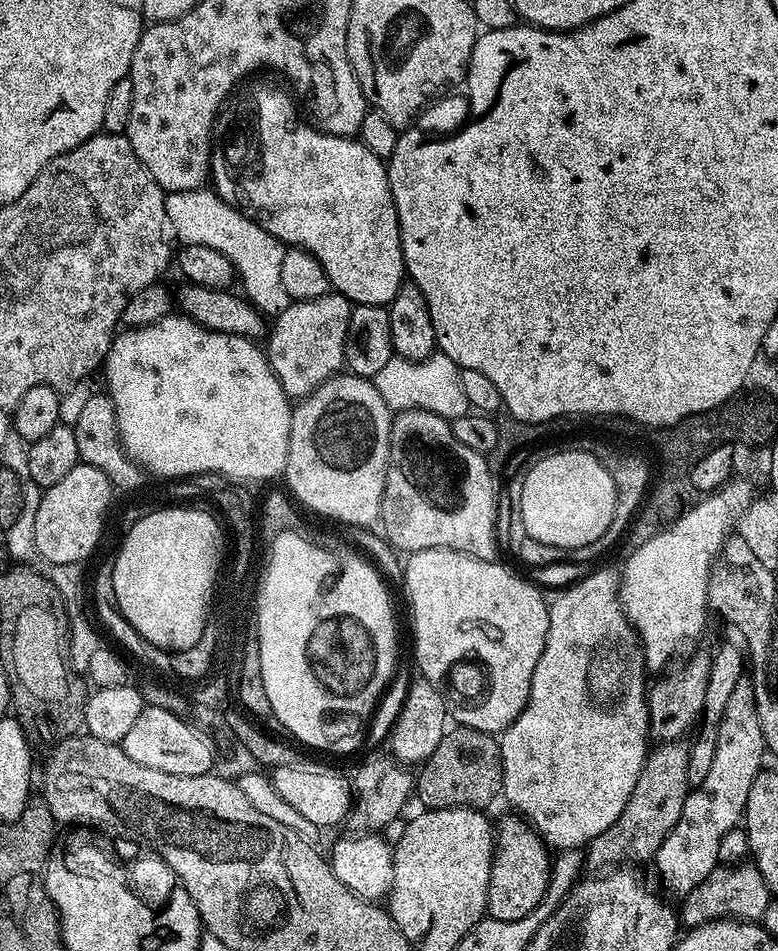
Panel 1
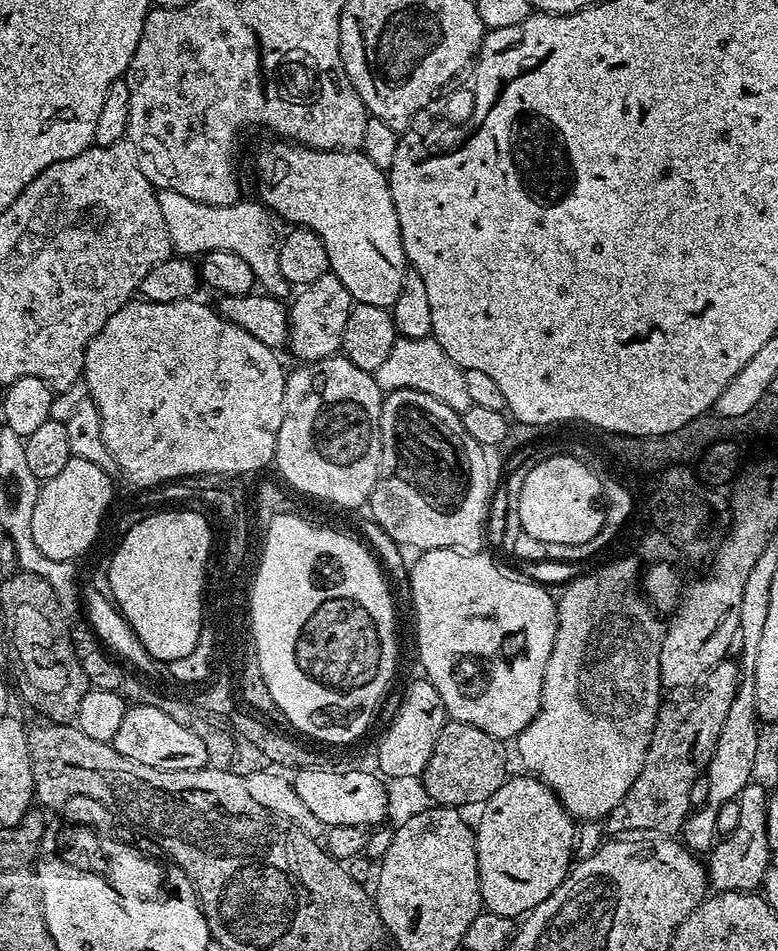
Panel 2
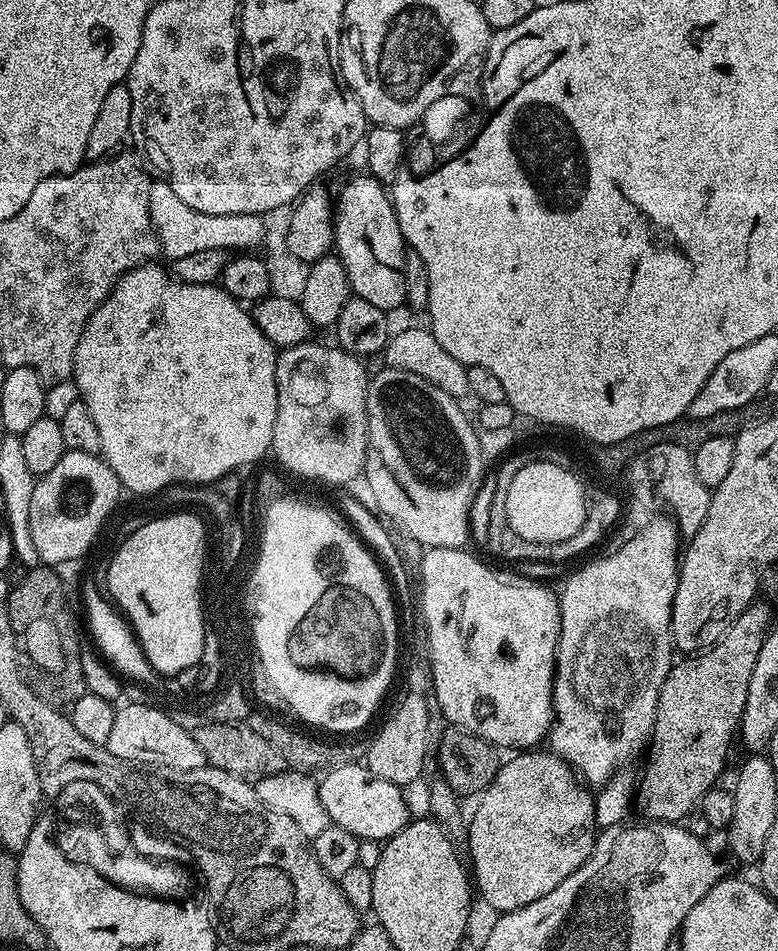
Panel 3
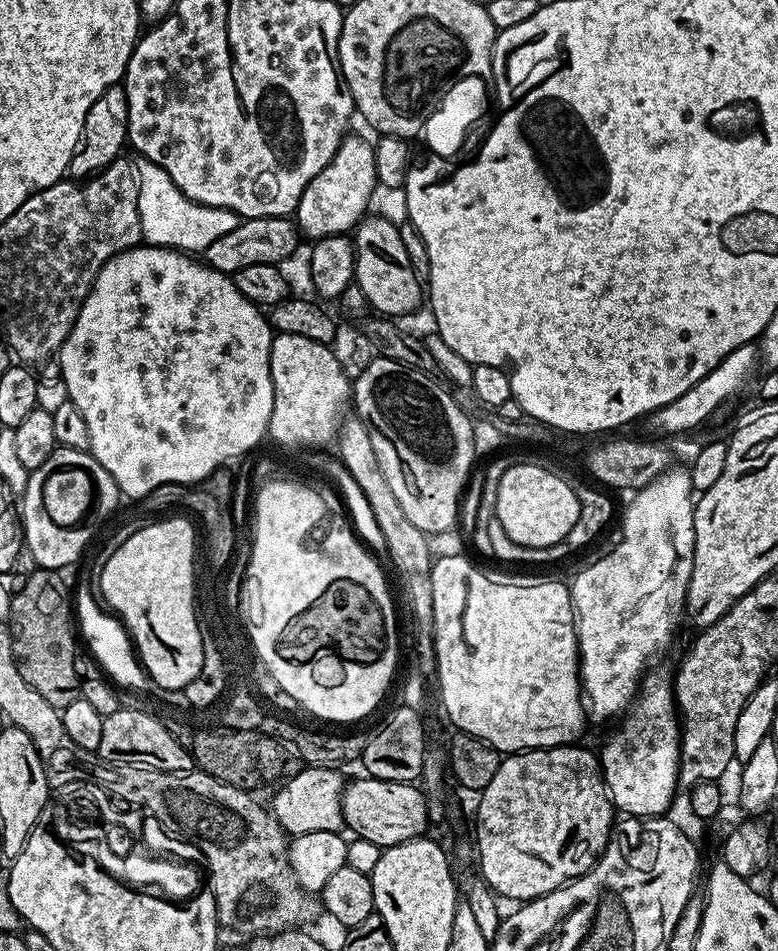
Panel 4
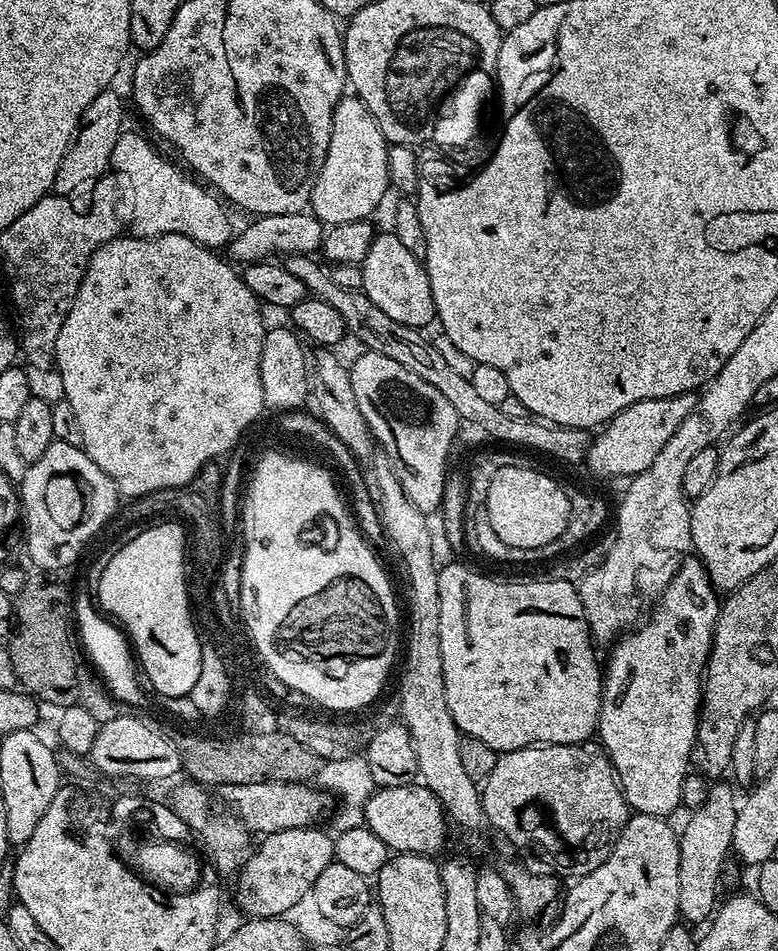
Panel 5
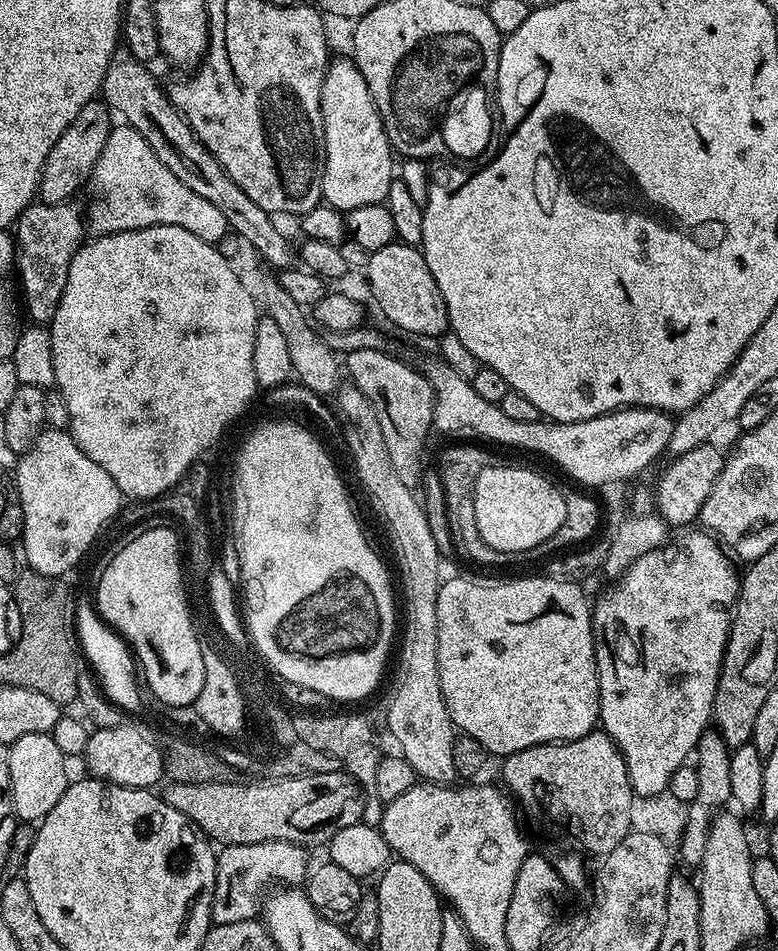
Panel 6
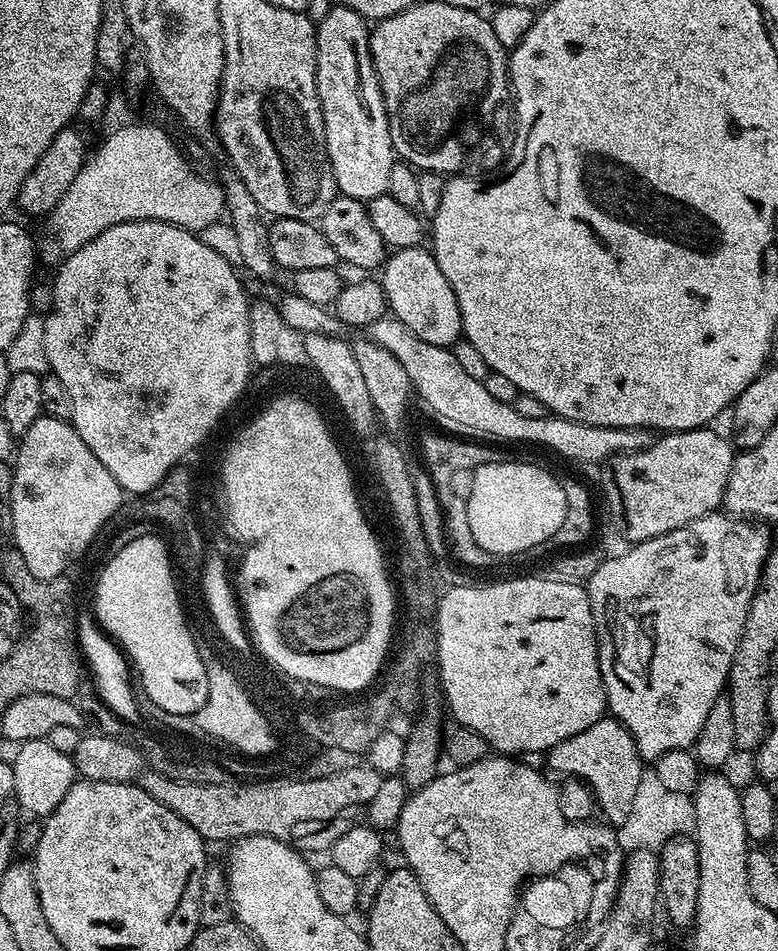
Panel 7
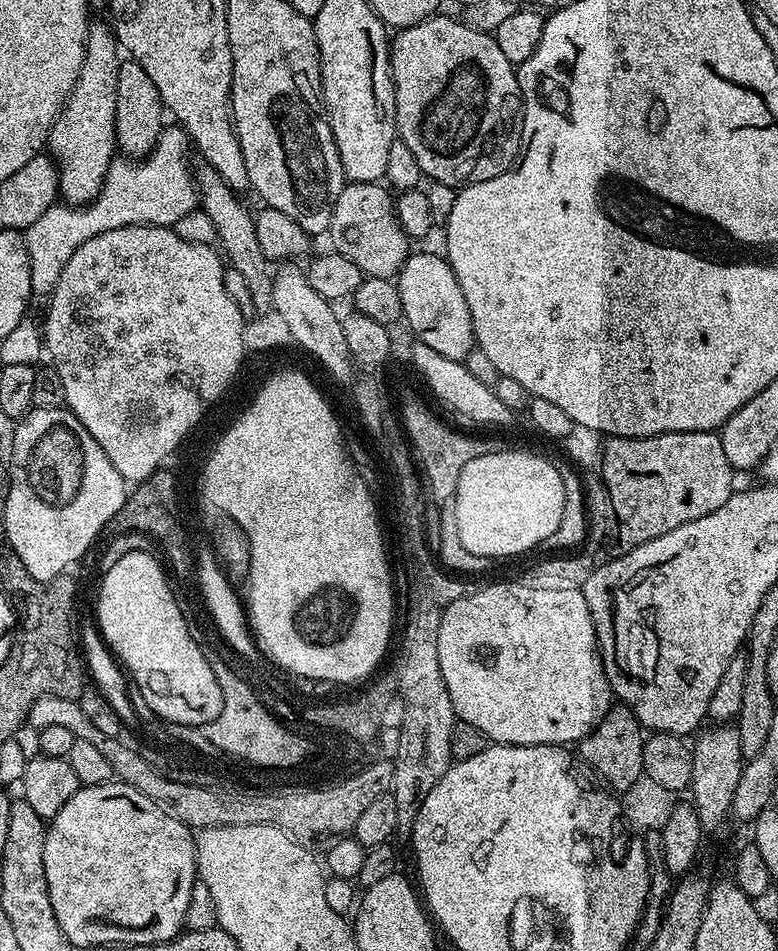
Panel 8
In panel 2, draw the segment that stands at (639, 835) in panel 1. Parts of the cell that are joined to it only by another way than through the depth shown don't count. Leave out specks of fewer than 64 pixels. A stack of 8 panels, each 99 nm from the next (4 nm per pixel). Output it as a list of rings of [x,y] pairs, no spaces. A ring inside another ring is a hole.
[[[726,658],[718,666],[691,689],[681,700],[673,704],[661,703],[660,713],[656,716],[656,725],[650,738],[650,746],[646,750],[646,758],[642,762],[642,770],[638,770],[638,778],[634,778],[634,786],[626,790],[626,798],[606,818],[609,833],[620,834],[623,828],[633,828],[633,833],[640,834],[676,834],[684,827],[684,821],[690,815],[690,788],[696,780],[701,779],[707,769],[710,758],[714,754],[714,746],[718,746],[718,734],[722,734],[722,722],[726,722],[726,714],[730,710],[730,702],[734,702],[734,694],[740,685],[740,665],[735,659]]]

